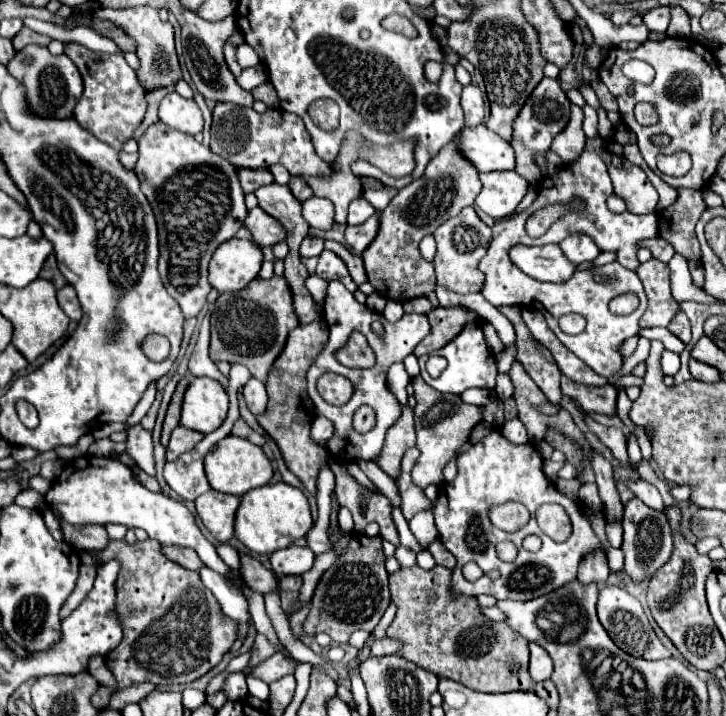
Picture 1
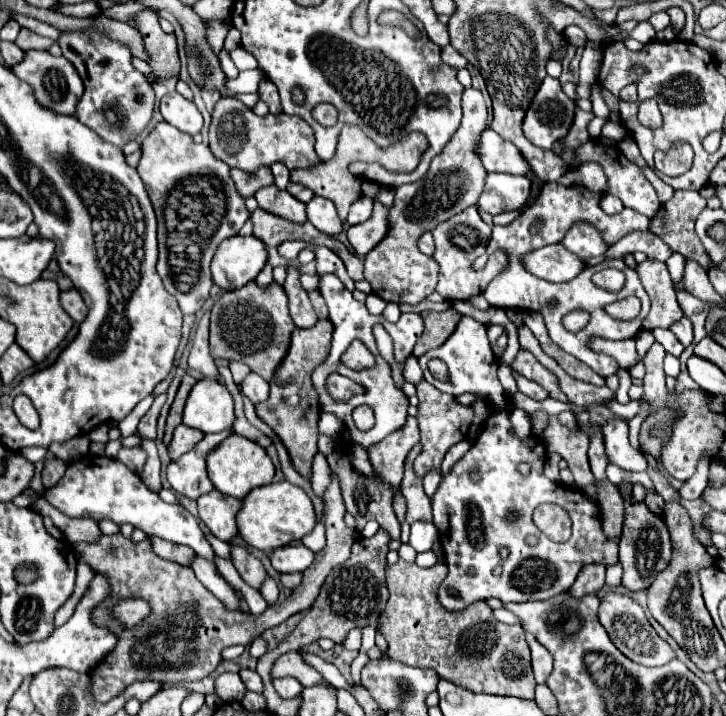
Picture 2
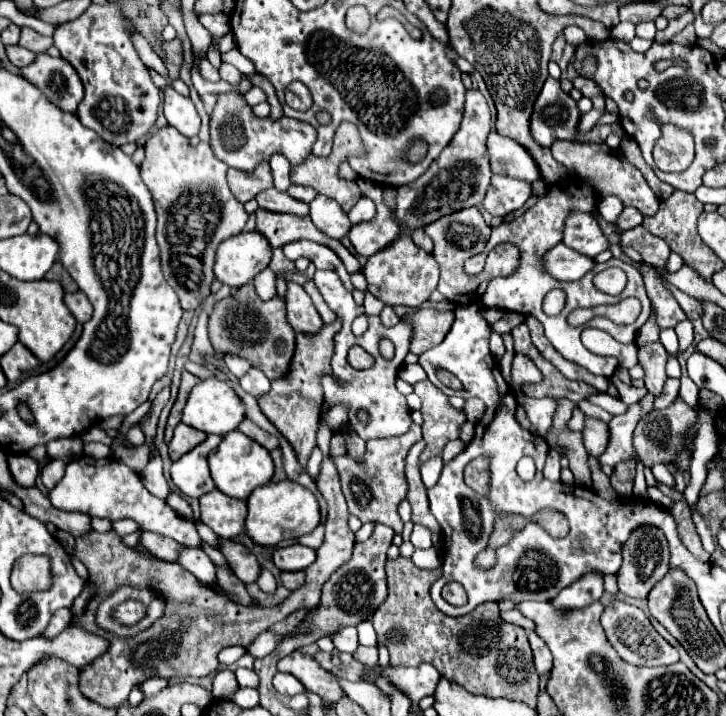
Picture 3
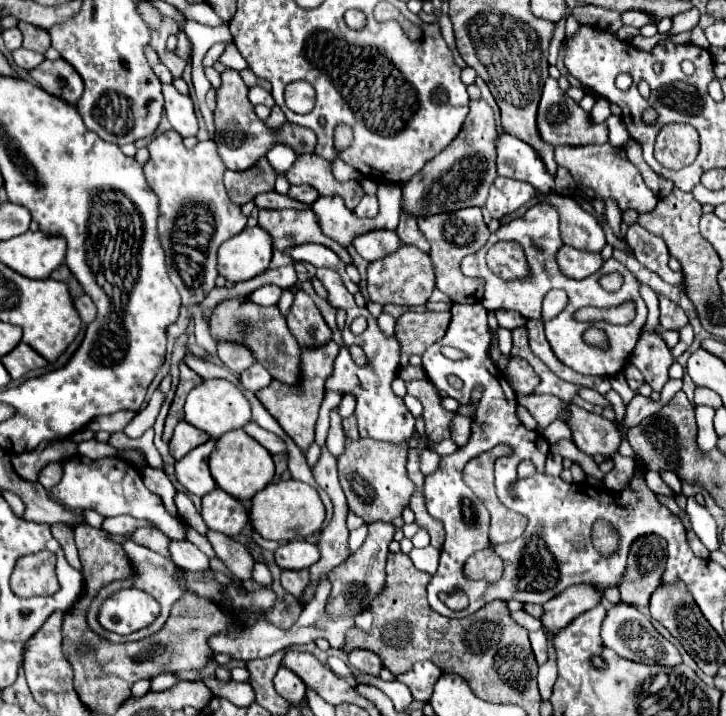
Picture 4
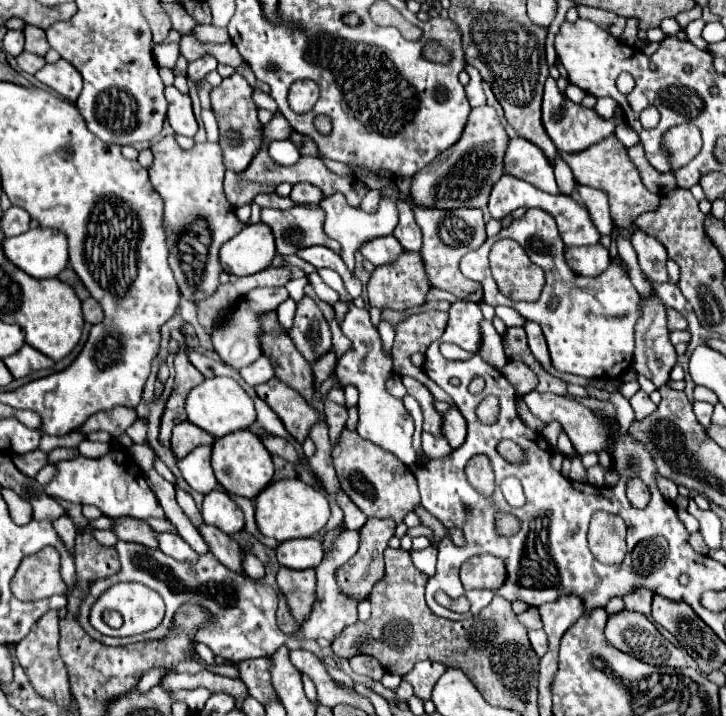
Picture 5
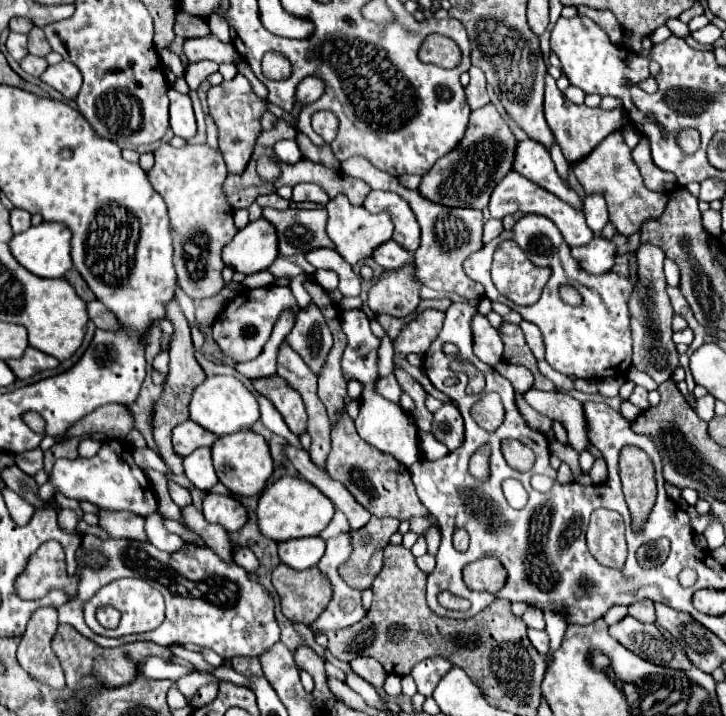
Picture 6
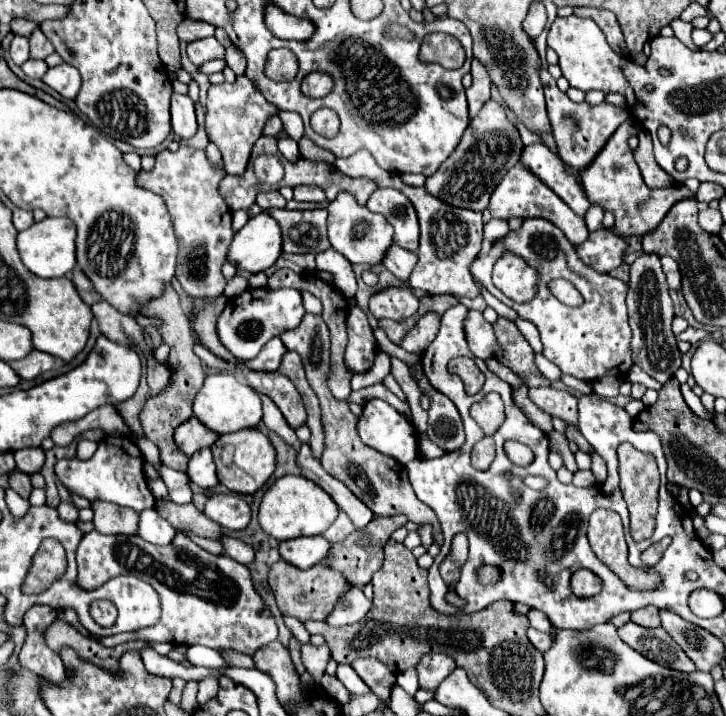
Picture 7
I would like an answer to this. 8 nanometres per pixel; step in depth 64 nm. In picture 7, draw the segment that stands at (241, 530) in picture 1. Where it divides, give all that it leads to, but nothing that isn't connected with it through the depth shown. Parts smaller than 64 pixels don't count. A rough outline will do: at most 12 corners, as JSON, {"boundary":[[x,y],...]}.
{"boundary":[[304,476],[262,496],[262,530],[288,540],[324,534],[336,502]]}

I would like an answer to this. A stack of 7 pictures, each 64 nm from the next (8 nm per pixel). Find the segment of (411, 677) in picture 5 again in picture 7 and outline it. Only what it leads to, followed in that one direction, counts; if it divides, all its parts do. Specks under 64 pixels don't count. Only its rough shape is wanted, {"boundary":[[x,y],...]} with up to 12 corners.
{"boundary":[[428,654],[416,666],[420,688],[434,692],[456,662]]}

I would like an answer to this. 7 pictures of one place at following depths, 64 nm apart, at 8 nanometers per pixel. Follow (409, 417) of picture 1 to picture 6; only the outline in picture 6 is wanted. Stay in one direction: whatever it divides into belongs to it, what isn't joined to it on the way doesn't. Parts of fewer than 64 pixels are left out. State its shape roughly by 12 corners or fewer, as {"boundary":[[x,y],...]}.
{"boundary":[[332,428],[326,470],[372,516],[428,516],[408,468]]}

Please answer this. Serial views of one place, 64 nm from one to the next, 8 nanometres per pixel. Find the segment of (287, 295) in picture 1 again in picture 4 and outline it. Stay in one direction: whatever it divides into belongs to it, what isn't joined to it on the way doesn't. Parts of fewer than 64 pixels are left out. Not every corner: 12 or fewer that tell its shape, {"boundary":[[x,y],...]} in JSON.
{"boundary":[[224,300],[216,342],[248,348],[274,380],[296,384],[300,346],[280,308]]}

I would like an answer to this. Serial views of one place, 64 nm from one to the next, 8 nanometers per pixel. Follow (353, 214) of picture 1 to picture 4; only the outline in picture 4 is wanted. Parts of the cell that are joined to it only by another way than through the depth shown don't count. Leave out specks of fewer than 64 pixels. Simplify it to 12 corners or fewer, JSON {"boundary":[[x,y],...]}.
{"boundary":[[364,196],[354,212],[358,218],[376,214],[376,196]]}

